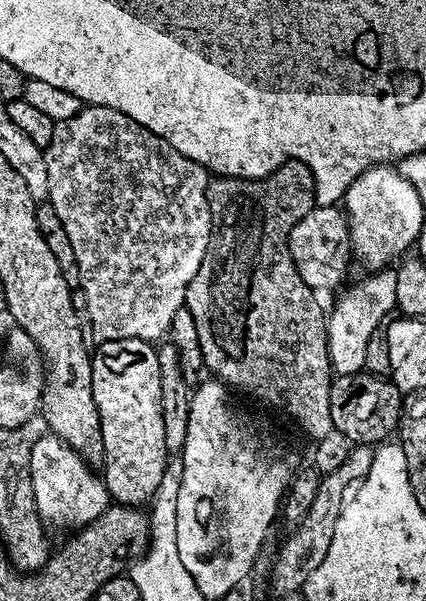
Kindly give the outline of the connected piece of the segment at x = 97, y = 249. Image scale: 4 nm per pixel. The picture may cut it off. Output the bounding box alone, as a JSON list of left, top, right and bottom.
[44,104,213,342]

